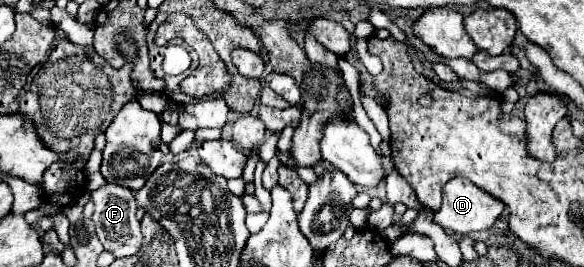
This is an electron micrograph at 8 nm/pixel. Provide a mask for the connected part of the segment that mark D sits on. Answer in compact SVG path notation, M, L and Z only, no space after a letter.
M456 177L456 179L446 183L446 187L442 191L442 207L434 213L434 221L446 231L470 233L470 231L490 229L494 225L494 221L500 217L502 211L504 211L504 203L502 201L498 201L490 193L482 191L480 187L476 187L472 181Z

